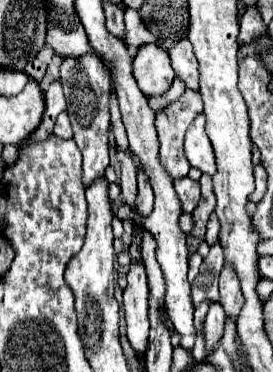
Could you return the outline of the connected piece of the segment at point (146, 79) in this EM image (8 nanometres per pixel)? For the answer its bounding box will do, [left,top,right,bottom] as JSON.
[134,43,174,97]

